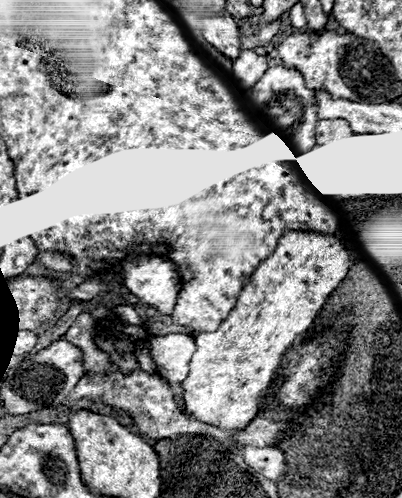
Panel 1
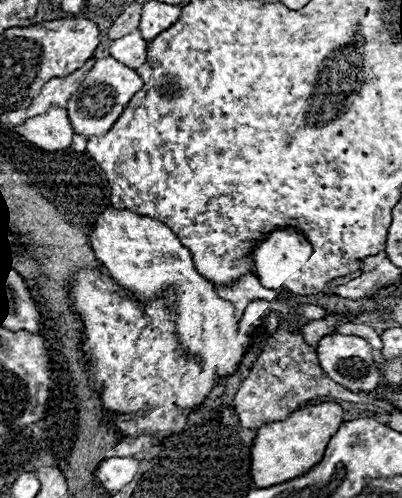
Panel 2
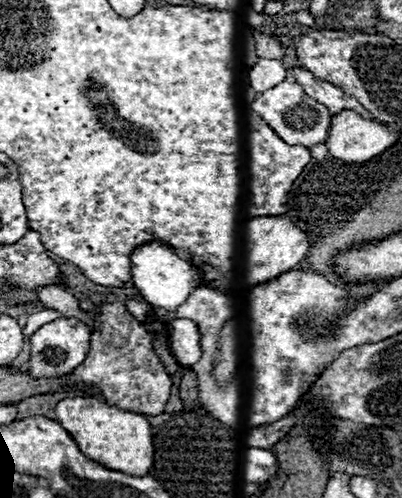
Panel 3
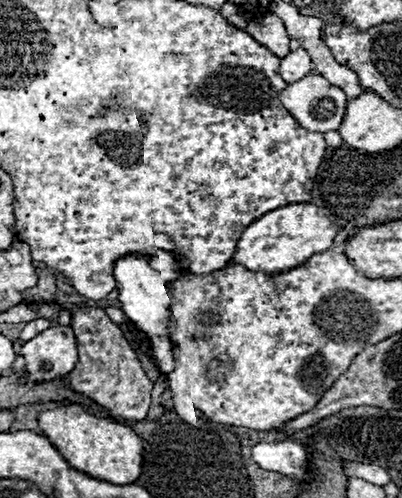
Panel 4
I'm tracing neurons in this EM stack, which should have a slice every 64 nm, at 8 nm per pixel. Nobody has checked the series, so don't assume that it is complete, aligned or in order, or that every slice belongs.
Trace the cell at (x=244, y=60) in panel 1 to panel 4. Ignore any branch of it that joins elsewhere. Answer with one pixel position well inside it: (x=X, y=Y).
(x=296, y=64)

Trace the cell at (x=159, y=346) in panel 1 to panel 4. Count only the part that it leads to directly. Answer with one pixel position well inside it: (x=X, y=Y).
(x=163, y=356)

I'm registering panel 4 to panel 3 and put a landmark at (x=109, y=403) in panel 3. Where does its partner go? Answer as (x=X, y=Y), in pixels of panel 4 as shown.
(x=95, y=415)

